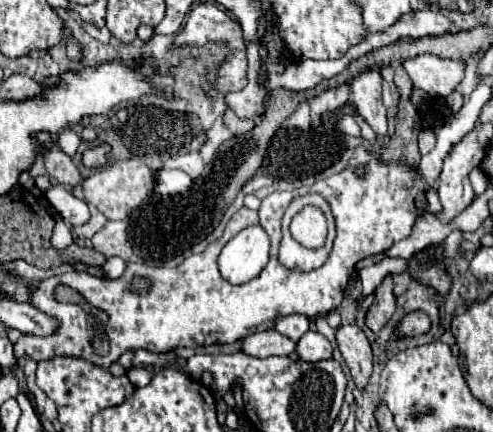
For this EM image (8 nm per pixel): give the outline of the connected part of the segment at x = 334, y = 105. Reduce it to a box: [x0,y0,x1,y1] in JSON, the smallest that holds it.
[309,83,351,125]

